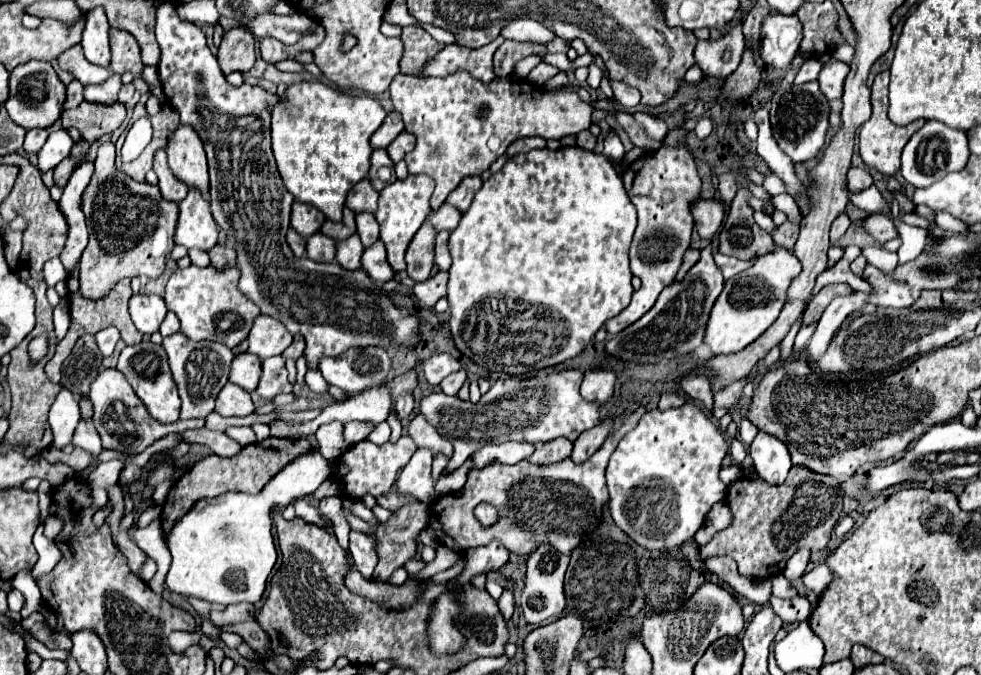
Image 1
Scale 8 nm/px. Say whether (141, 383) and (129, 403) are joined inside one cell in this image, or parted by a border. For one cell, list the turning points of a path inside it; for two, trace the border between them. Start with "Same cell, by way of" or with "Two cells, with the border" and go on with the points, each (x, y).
Two cells, with the border (116, 369), (125, 375), (132, 391), (135, 391), (135, 394), (143, 402), (144, 407), (147, 408), (148, 415), (153, 416), (155, 420), (163, 424)

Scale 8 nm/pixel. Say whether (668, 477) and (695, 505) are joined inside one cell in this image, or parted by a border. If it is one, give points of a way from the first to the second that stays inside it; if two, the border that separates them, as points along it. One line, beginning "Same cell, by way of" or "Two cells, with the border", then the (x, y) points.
Same cell, by way of (681, 490)

